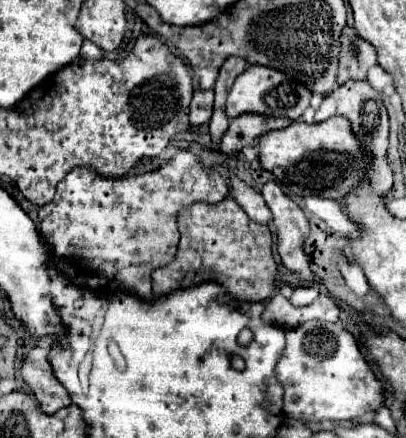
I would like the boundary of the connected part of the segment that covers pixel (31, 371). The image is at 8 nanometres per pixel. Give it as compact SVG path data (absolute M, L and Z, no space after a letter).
M41 337L37 347L27 355L27 359L21 367L21 375L23 375L25 383L29 385L31 393L35 395L43 413L55 413L57 409L71 405L69 393L55 379L51 365L47 361L47 353L53 343L55 343L55 337Z

